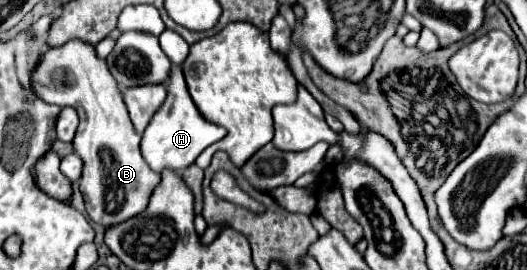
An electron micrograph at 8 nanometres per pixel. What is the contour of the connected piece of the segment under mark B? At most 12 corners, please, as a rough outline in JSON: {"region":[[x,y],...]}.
{"region":[[69,41],[31,71],[81,115],[73,149],[89,217],[141,213],[161,181],[95,47]]}

